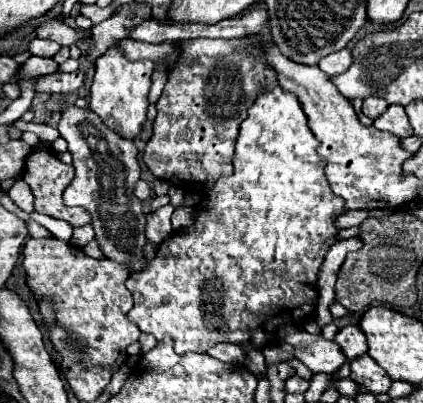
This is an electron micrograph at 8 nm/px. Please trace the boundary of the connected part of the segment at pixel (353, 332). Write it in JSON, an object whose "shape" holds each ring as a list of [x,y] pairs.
{"shape":[[[352,324],[338,330],[334,342],[340,344],[340,348],[342,348],[342,352],[346,354],[348,360],[354,360],[354,358],[358,358],[360,354],[364,354],[368,350],[362,330],[358,326],[352,326]]]}

